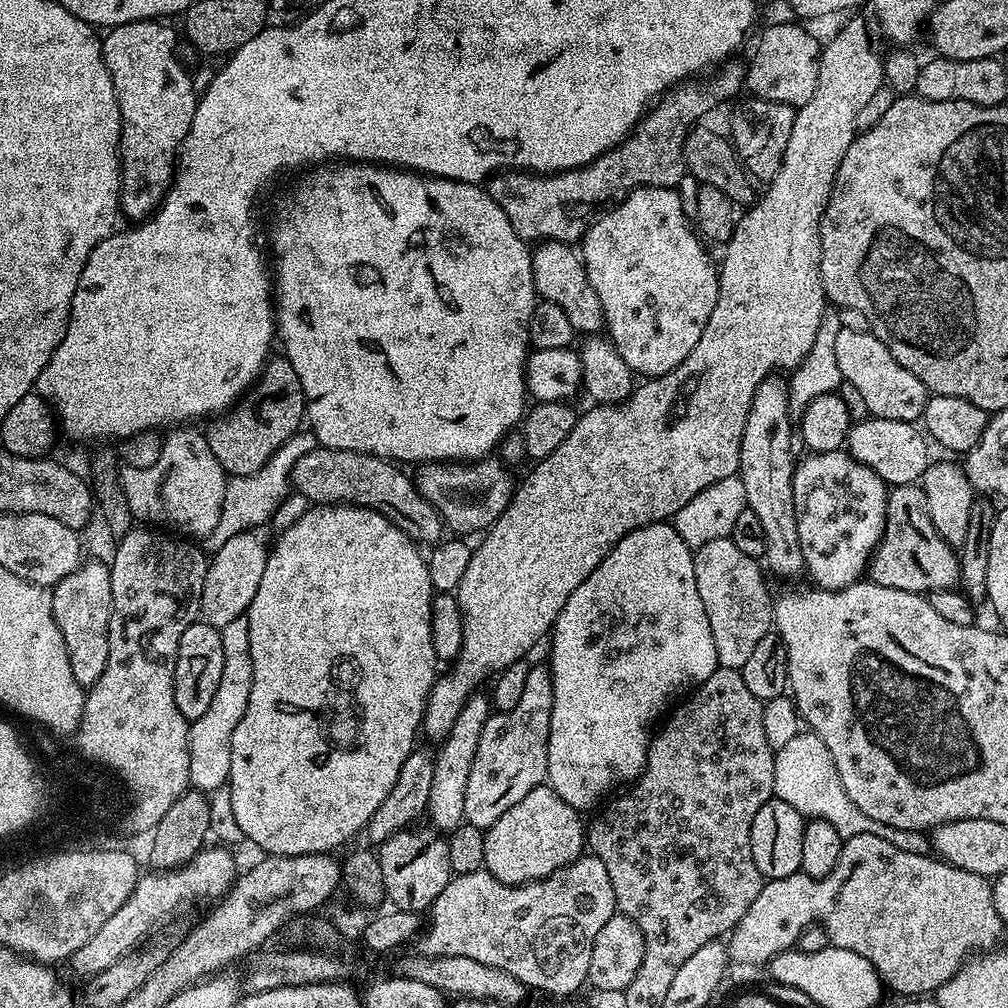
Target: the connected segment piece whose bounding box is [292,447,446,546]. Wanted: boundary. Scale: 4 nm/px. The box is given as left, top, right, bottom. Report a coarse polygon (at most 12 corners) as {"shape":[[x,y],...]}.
{"shape":[[316,447],[293,489],[316,506],[369,508],[417,545],[446,525],[391,460]]}

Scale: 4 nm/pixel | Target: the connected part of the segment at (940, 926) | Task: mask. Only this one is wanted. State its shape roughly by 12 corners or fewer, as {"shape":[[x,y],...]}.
{"shape":[[847,837],[727,937],[767,965],[826,930],[904,998],[1006,932],[989,877]]}

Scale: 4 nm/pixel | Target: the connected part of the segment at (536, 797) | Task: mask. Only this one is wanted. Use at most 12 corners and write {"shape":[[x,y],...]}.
{"shape":[[551,786],[484,832],[484,866],[528,884],[574,862],[586,824]]}

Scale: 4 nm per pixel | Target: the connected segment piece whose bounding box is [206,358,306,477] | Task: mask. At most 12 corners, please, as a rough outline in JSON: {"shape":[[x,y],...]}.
{"shape":[[287,358],[206,429],[229,477],[254,474],[306,420]]}

